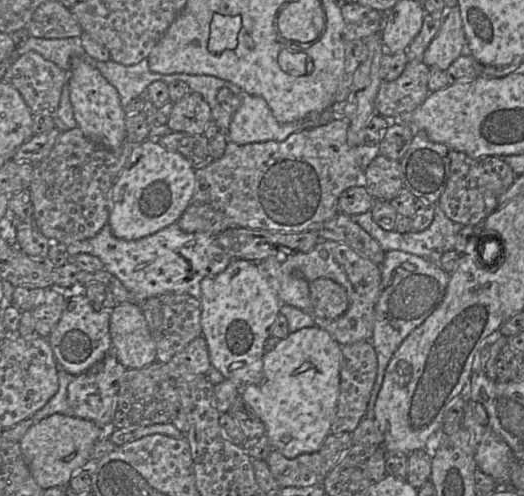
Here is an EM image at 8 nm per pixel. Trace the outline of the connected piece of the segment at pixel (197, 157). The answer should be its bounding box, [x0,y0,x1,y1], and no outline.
[159,132,214,171]

